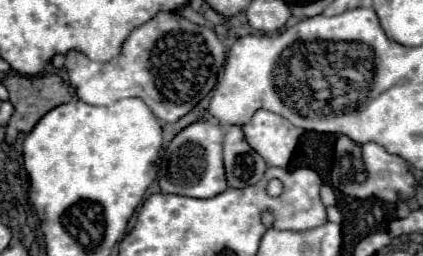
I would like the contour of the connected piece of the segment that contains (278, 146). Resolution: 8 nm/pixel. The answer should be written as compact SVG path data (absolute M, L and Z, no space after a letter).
M257 110L251 122L243 126L245 140L265 158L267 166L287 166L301 132L283 116L267 110Z

